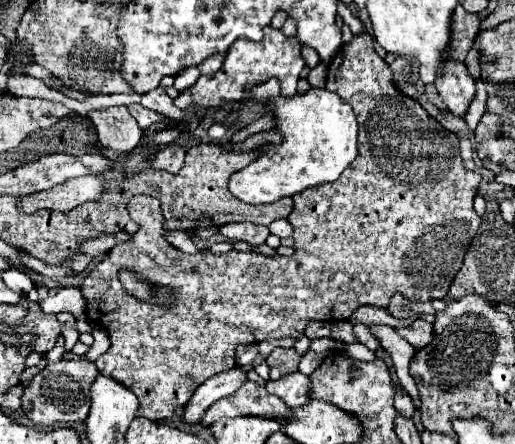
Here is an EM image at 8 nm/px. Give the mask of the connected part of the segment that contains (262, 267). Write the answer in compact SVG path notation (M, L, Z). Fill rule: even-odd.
M368 33L356 35L332 59L326 89L338 93L356 113L358 157L344 169L336 183L326 183L294 195L294 209L288 215L296 239L294 255L266 257L254 251L240 253L234 249L224 255L212 255L210 251L198 255L182 253L164 239L160 201L148 195L132 197L128 211L132 221L140 225L138 233L134 233L128 243L118 243L80 285L86 299L86 315L108 331L110 349L98 357L96 365L92 361L60 359L34 375L32 385L24 389L22 411L36 427L86 421L90 385L98 371L124 383L124 387L130 387L130 391L138 395L140 407L136 417L162 421L172 417L176 407L188 403L200 383L212 375L230 371L236 365L238 345L252 345L264 339L298 339L308 321L344 321L362 305L388 309L394 293L402 293L408 301L422 303L444 299L480 227L480 217L472 207L482 179L480 173L462 167L458 137L432 119L420 103L408 99L394 87L392 71L374 51L374 39ZM120 267L132 269L138 279L148 279L166 293L174 293L176 301L172 305L154 305L128 295L120 285Z

